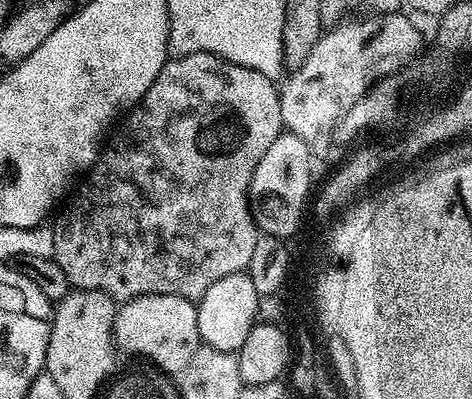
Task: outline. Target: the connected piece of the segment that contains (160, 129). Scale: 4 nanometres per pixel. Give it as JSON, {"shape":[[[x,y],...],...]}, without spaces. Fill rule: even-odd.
{"shape":[[[209,52],[186,54],[169,58],[166,61],[158,78],[154,78],[150,90],[146,90],[143,100],[123,117],[122,123],[115,129],[116,137],[112,141],[111,139],[107,141],[102,155],[79,181],[78,187],[67,201],[69,204],[65,203],[59,209],[61,212],[60,217],[58,217],[59,212],[55,217],[56,224],[51,225],[54,234],[52,259],[58,262],[58,266],[62,266],[62,274],[66,274],[69,285],[73,289],[98,290],[117,302],[133,300],[139,296],[149,296],[155,292],[175,292],[178,298],[198,302],[206,294],[206,290],[214,286],[214,282],[248,269],[250,258],[254,254],[254,242],[258,235],[252,210],[248,207],[250,178],[254,174],[254,166],[258,166],[258,158],[266,154],[270,142],[274,142],[274,138],[278,138],[284,128],[280,93],[277,85],[272,84],[275,84],[273,77],[258,74],[258,70],[238,66],[234,62],[223,60]]]}

